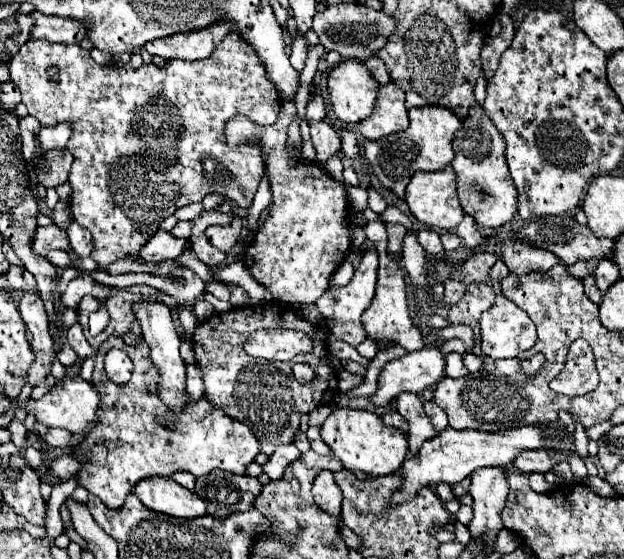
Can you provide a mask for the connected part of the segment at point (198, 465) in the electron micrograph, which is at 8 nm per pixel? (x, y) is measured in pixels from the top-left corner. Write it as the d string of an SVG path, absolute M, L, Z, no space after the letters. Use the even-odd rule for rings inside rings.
M107 337L95 355L91 383L101 395L101 403L93 427L85 433L83 441L71 449L71 455L81 461L81 469L75 473L77 485L97 495L109 509L121 509L133 487L141 479L153 475L171 477L177 471L187 471L195 477L201 477L213 469L245 475L247 465L255 459L261 447L245 423L233 421L233 417L213 409L205 397L191 399L189 393L185 401L185 413L179 415L175 429L163 429L157 423L157 417L173 419L173 415L157 397L157 369L153 369L153 365L149 369L149 363L149 345L145 345L143 337L133 347L125 345L121 337ZM113 347L123 349L135 365L133 377L123 385L113 383L103 369L105 353Z

